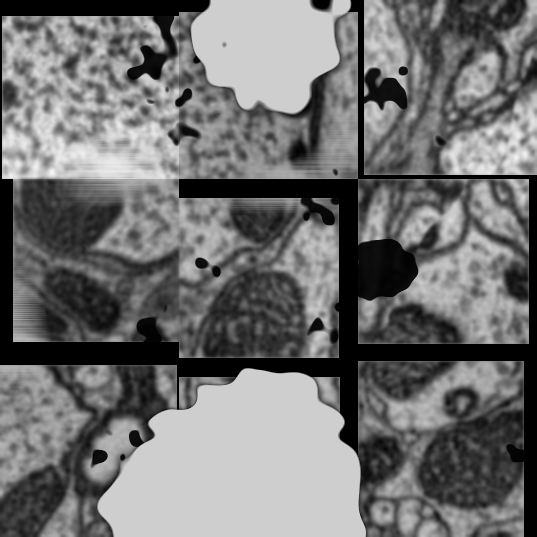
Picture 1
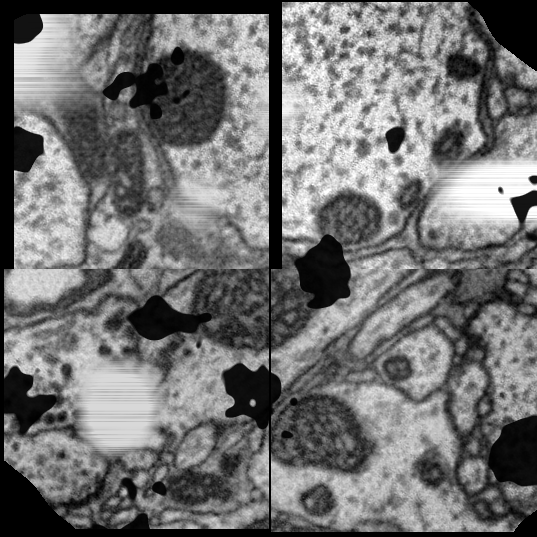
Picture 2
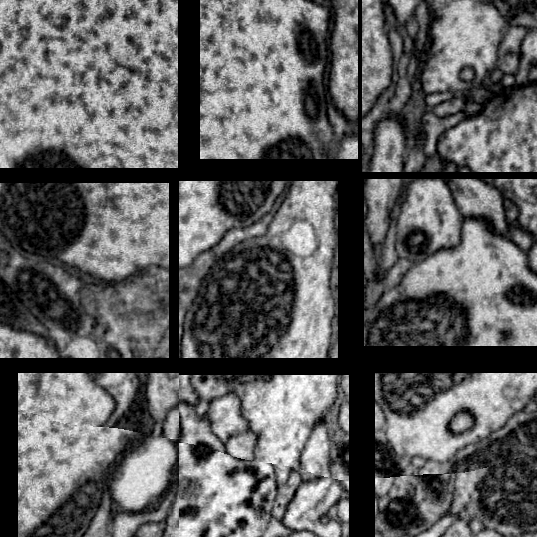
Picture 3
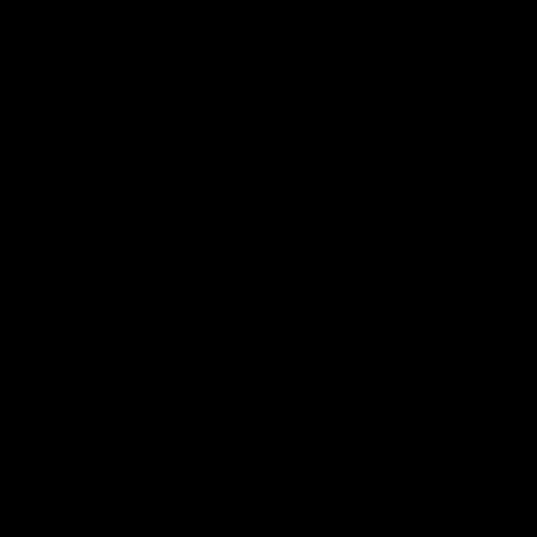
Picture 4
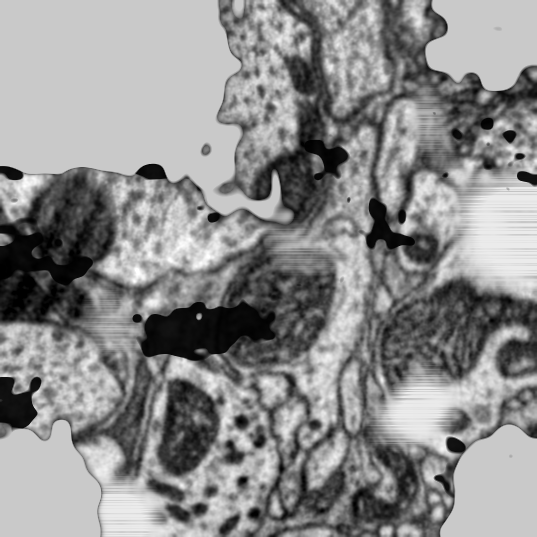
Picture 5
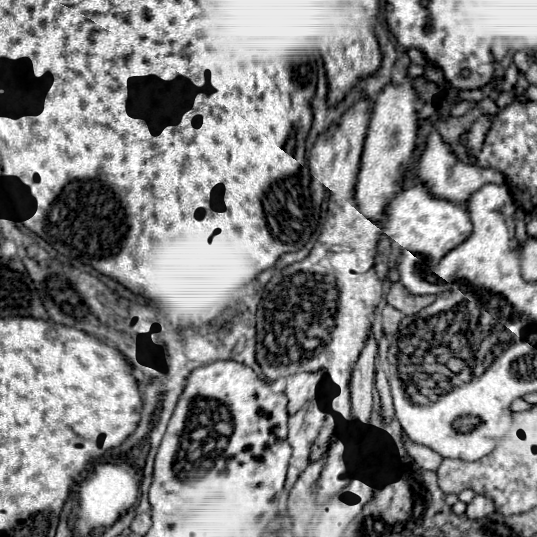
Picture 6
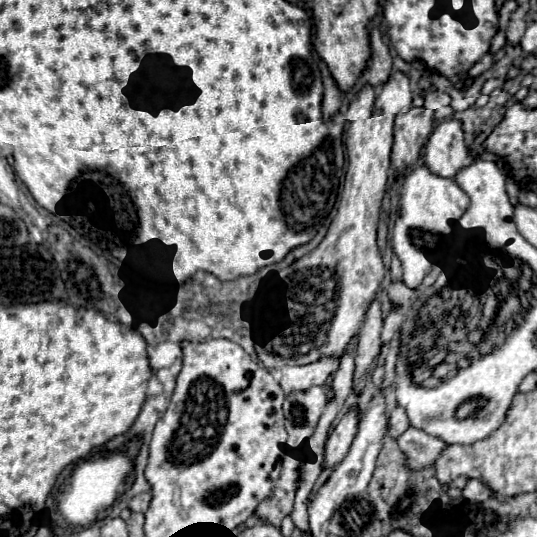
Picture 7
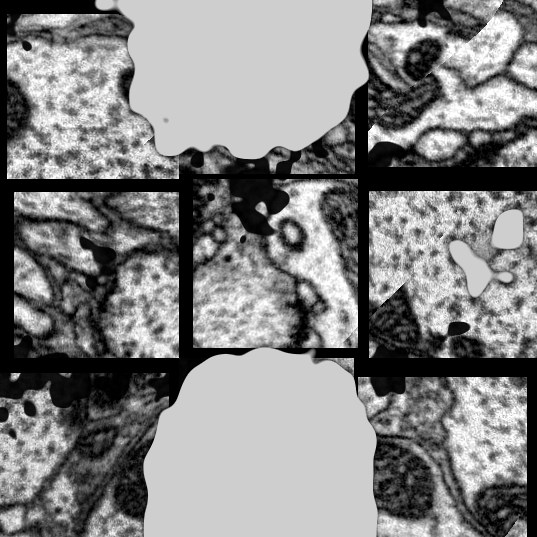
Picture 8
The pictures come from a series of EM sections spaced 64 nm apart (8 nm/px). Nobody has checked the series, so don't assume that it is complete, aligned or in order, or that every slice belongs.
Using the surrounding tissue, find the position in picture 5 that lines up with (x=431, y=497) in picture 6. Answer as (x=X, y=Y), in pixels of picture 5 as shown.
(x=416, y=491)

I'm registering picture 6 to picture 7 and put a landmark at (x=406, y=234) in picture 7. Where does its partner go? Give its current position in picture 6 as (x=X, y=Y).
(x=407, y=264)

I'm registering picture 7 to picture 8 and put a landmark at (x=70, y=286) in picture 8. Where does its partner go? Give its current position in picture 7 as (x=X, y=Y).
(x=425, y=102)

